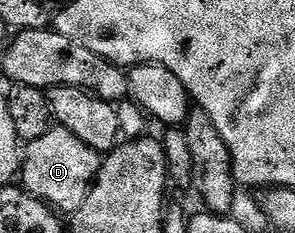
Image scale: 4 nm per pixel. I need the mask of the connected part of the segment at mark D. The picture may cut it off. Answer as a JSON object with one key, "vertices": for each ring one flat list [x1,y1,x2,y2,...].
{"vertices":[[53,127,41,139,26,142,21,153,21,185,27,192,63,215,75,213,85,203,99,173,101,154,73,135,73,131]]}

